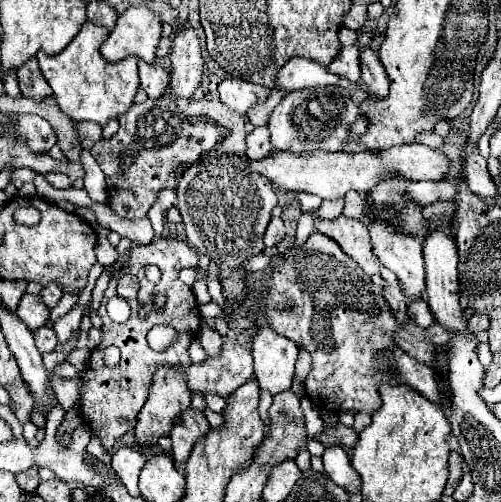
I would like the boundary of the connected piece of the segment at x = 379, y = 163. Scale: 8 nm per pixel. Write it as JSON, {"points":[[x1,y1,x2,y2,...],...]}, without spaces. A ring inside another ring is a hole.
{"points":[[408,144,408,146,396,146,396,148,388,148,386,152,356,152,356,154,348,154,348,152,276,152,274,156,268,156,268,158,264,158,264,160,248,160,248,158,244,158,246,162,248,162,248,166,254,170,254,172,258,172,258,174,262,174,262,176,266,176,268,180,272,180,272,182,276,182,278,186,282,186,284,190,292,190,292,192,308,192,308,194,316,194,316,196,320,196,320,198,324,198,324,200,338,200,338,198,344,198,344,194,348,192,348,190,356,190,356,192,366,192,366,190,370,190,370,188,374,188,380,180,384,180,386,176,390,176,390,174,396,174,396,176,404,176,404,178,408,178,408,180,442,180,442,178,446,178,448,174,450,174,450,160,448,160,448,156,442,152,442,150,432,150,432,148,428,148,428,146,424,146,424,144]]}

